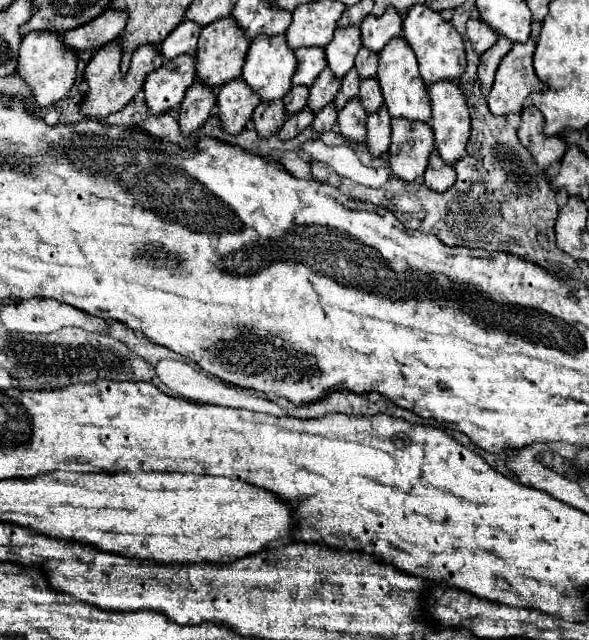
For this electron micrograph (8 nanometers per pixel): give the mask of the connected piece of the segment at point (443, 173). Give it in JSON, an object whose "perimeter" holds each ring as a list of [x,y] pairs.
{"perimeter":[[[431,153],[429,157],[429,165],[427,165],[427,171],[423,175],[425,179],[425,185],[437,193],[443,193],[447,191],[453,183],[455,183],[455,169],[451,165],[447,165],[439,153]]]}

